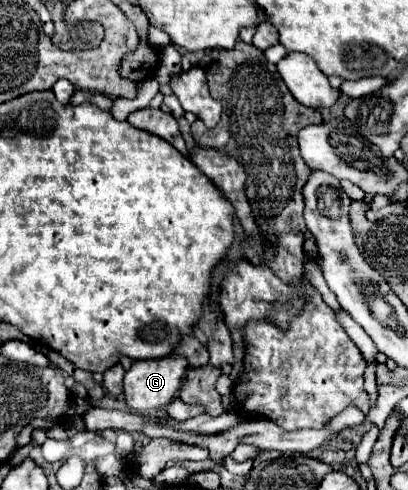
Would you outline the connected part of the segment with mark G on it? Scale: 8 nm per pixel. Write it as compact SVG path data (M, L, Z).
M163 356L153 360L135 360L125 374L125 400L131 410L139 414L155 414L159 408L165 408L179 392L181 382L187 372L187 358L185 356Z

